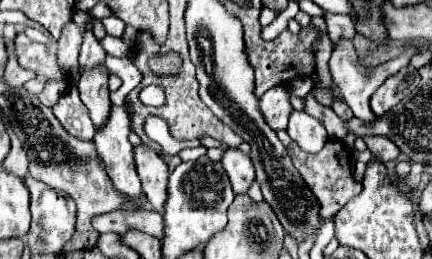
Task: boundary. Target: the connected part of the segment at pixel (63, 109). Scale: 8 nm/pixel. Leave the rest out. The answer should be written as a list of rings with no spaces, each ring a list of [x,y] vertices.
[[[75,85],[67,87],[67,91],[61,95],[61,99],[53,105],[55,117],[61,119],[63,127],[71,131],[71,135],[77,135],[81,139],[91,139],[95,133],[95,127],[89,117],[89,109],[83,105],[79,91]]]

